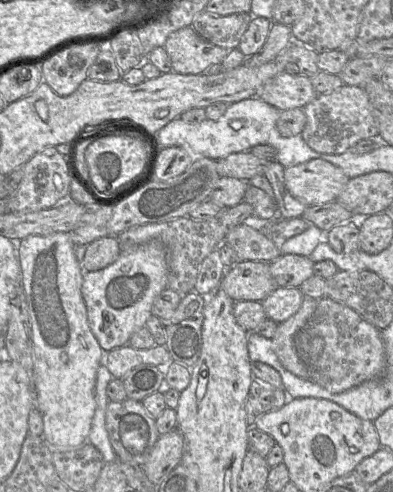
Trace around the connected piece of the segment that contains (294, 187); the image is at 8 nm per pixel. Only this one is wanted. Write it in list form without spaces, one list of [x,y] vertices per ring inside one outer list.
[[[322,159],[284,168],[287,191],[306,206],[336,200],[349,180],[339,167]]]

